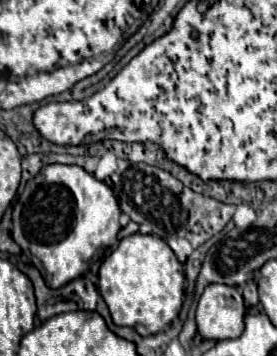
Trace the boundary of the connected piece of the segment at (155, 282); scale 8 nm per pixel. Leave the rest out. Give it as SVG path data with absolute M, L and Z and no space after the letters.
M131 234L105 257L99 268L99 294L117 326L135 328L141 336L161 332L179 314L185 274L169 244L155 234Z

